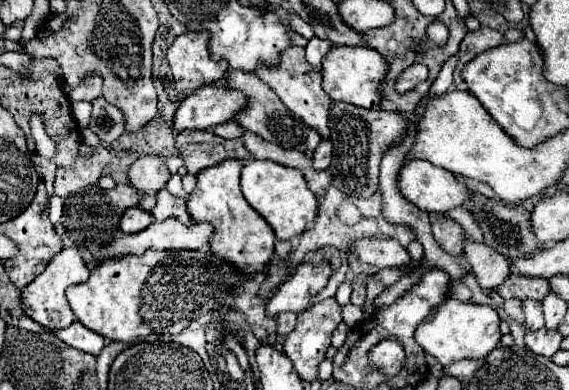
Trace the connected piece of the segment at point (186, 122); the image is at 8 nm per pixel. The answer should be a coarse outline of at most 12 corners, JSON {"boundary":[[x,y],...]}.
{"boundary":[[207,83],[183,99],[175,129],[209,129],[247,107],[247,95]]}

